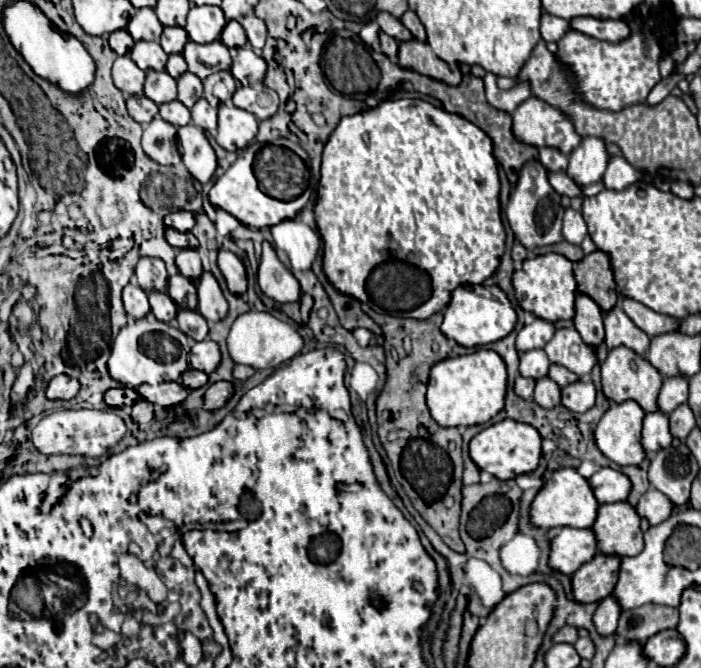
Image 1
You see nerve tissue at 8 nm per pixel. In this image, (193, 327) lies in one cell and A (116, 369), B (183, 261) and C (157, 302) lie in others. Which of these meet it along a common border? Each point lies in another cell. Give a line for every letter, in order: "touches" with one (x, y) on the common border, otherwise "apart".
A: touches (183, 333)
B: apart
C: touches (175, 317)

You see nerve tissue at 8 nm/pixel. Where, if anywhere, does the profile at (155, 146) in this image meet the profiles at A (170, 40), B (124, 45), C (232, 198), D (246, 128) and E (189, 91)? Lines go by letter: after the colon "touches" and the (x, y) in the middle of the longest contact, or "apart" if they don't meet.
A: apart
B: apart
C: apart
D: apart
E: apart

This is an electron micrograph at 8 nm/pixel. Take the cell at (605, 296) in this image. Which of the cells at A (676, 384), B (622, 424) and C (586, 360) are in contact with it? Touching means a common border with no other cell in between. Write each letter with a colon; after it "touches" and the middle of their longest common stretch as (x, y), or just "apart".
A: apart
B: apart
C: apart

